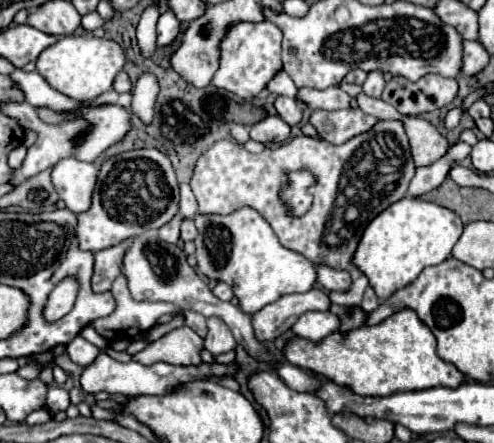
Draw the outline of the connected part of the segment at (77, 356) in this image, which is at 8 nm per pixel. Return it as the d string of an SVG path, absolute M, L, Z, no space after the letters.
M77 335L69 345L67 345L67 355L71 357L73 363L85 367L85 365L91 365L93 359L99 355L97 347L91 345L89 341L85 341L81 335Z

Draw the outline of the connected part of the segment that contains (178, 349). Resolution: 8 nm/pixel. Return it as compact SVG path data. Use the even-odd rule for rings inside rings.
M179 327L133 355L133 361L139 361L143 365L153 365L159 361L185 367L201 365L201 351L203 339L189 327Z

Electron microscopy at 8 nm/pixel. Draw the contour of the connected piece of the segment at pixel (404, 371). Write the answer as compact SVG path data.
M405 309L393 313L375 327L357 327L341 333L333 331L321 341L293 337L283 347L283 357L295 367L323 375L329 381L351 389L361 397L387 397L399 391L423 391L431 387L459 387L463 373L443 361L437 351L437 341L415 311Z

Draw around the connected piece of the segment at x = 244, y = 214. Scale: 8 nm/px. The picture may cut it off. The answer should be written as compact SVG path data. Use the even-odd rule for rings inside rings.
M251 207L229 215L197 215L197 265L199 271L215 281L227 283L239 299L239 309L247 315L257 313L287 293L303 293L315 287L315 265L303 255L285 249L271 225Z

